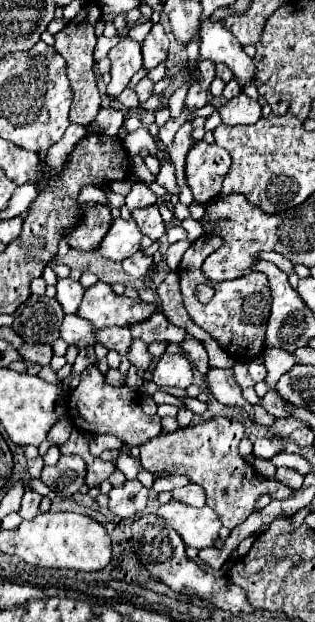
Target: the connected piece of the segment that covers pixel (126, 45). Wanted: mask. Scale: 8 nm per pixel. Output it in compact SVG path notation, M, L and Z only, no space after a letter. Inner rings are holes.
M128 36L122 38L110 52L108 58L112 60L112 80L108 84L108 96L118 100L120 92L128 86L130 78L142 68L142 50L138 42L132 42Z

